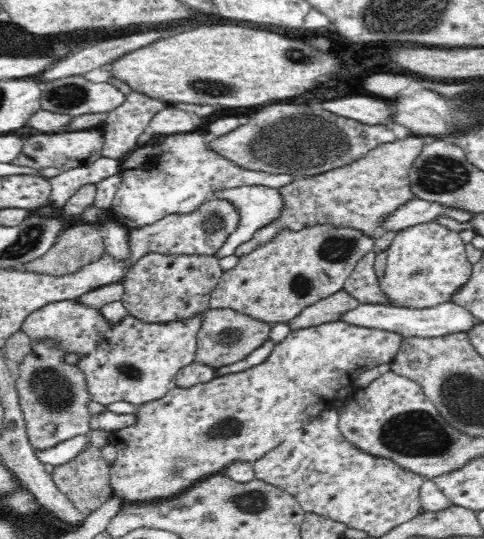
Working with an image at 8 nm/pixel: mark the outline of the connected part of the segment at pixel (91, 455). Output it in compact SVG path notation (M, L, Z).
M90 429L87 436L88 445L75 459L55 465L51 477L55 485L67 496L69 501L76 505L79 511L90 514L99 509L105 502L109 502L113 496L113 489L110 485L111 464L103 457L103 449L111 444L113 431L108 429Z

